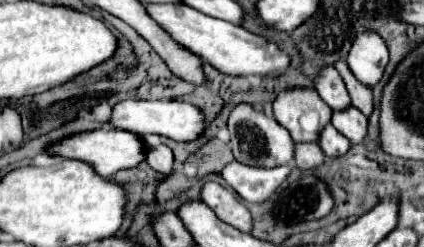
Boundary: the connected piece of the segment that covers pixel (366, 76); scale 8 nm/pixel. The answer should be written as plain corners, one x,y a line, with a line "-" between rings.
371,30
357,34
347,56
347,64
351,72
367,86
373,86
381,80
387,60
389,60
389,52
383,38

